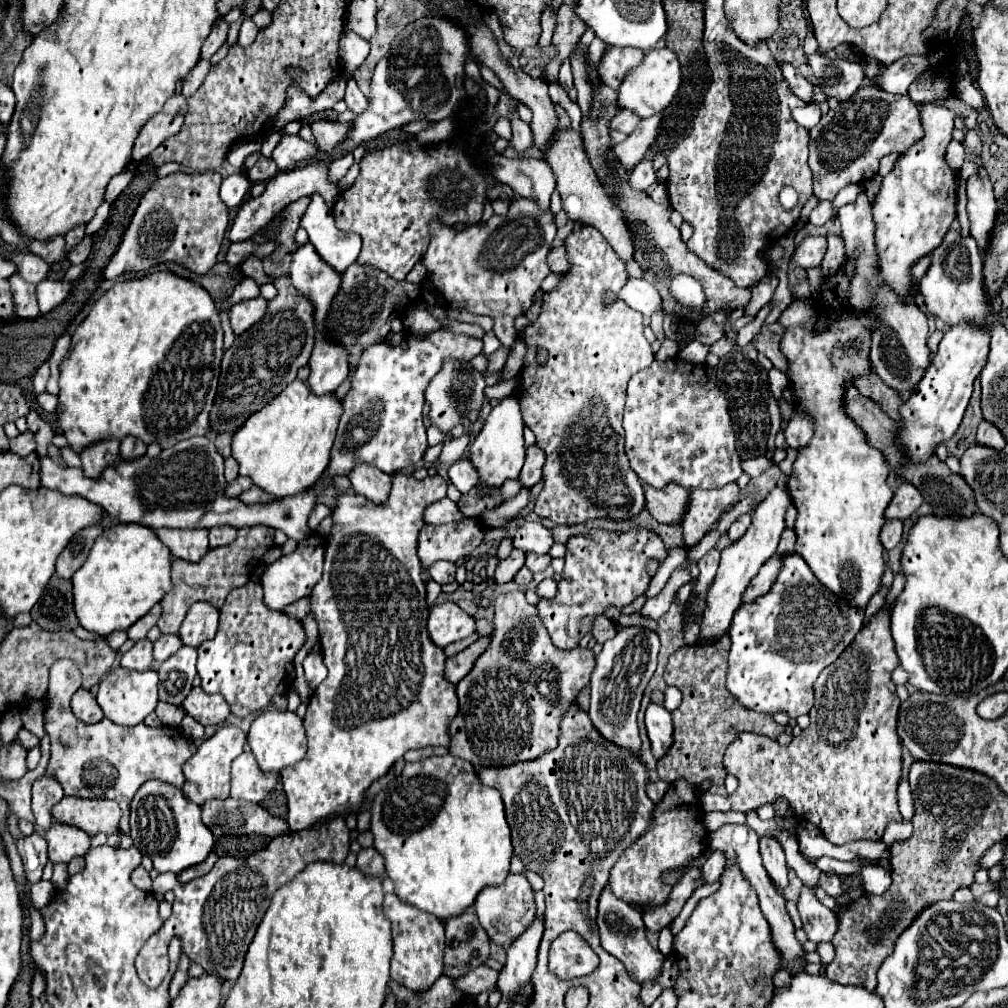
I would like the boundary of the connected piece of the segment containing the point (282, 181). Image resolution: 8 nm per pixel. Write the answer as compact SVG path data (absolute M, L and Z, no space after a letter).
M318 160L314 164L306 164L302 168L296 168L296 170L290 170L290 172L280 172L278 176L274 176L272 180L268 180L268 186L264 190L262 196L258 198L250 198L246 200L238 212L236 212L236 218L232 222L232 228L228 232L228 238L230 242L244 242L244 240L250 240L258 230L262 230L284 206L288 206L290 202L296 202L298 198L302 196L310 196L310 194L320 194L324 198L324 202L328 202L328 206L334 206L336 200L338 200L338 194L340 190L330 182L330 166L332 166L332 160Z

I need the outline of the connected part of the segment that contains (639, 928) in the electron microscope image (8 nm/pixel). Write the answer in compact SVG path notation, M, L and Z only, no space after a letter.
M606 886L600 902L598 902L598 918L596 924L600 928L600 940L606 952L610 952L612 956L616 956L618 960L622 960L622 964L626 966L626 970L630 972L630 976L636 982L654 982L660 978L662 972L662 964L664 964L664 954L656 948L650 946L650 942L646 940L646 928L642 922L640 912L636 912L630 904L614 898Z

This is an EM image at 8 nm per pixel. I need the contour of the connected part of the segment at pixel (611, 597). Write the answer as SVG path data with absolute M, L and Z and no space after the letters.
M644 526L628 532L606 532L590 528L586 534L572 536L566 542L564 572L558 582L554 598L540 598L536 604L542 624L550 632L552 642L558 648L574 648L580 638L590 630L594 616L602 614L608 606L626 606L648 590L652 580L646 574L646 558L666 558L666 546L662 538Z

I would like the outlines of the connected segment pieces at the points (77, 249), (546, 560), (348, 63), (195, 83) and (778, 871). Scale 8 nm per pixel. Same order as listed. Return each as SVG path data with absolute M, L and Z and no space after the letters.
M88 234L88 236L84 236L84 238L80 240L78 246L74 246L74 248L70 250L68 262L70 262L70 264L82 264L82 262L88 260L90 252L92 252L92 236Z
M530 552L526 556L526 566L536 574L536 572L544 572L548 566L550 566L550 554L534 554Z
M350 30L342 36L340 58L342 58L342 66L348 74L354 74L354 70L358 70L358 66L366 60L368 52L370 52L370 44L362 36L358 36Z
M200 60L200 62L194 66L194 70L192 70L192 72L186 76L186 82L184 82L182 94L184 94L184 96L190 96L190 94L194 94L194 92L198 90L198 86L204 82L206 74L210 72L210 68L212 68L210 60Z
M762 836L760 838L760 854L764 860L764 868L770 874L772 882L778 888L784 888L788 884L788 866L784 860L784 848L774 836Z

